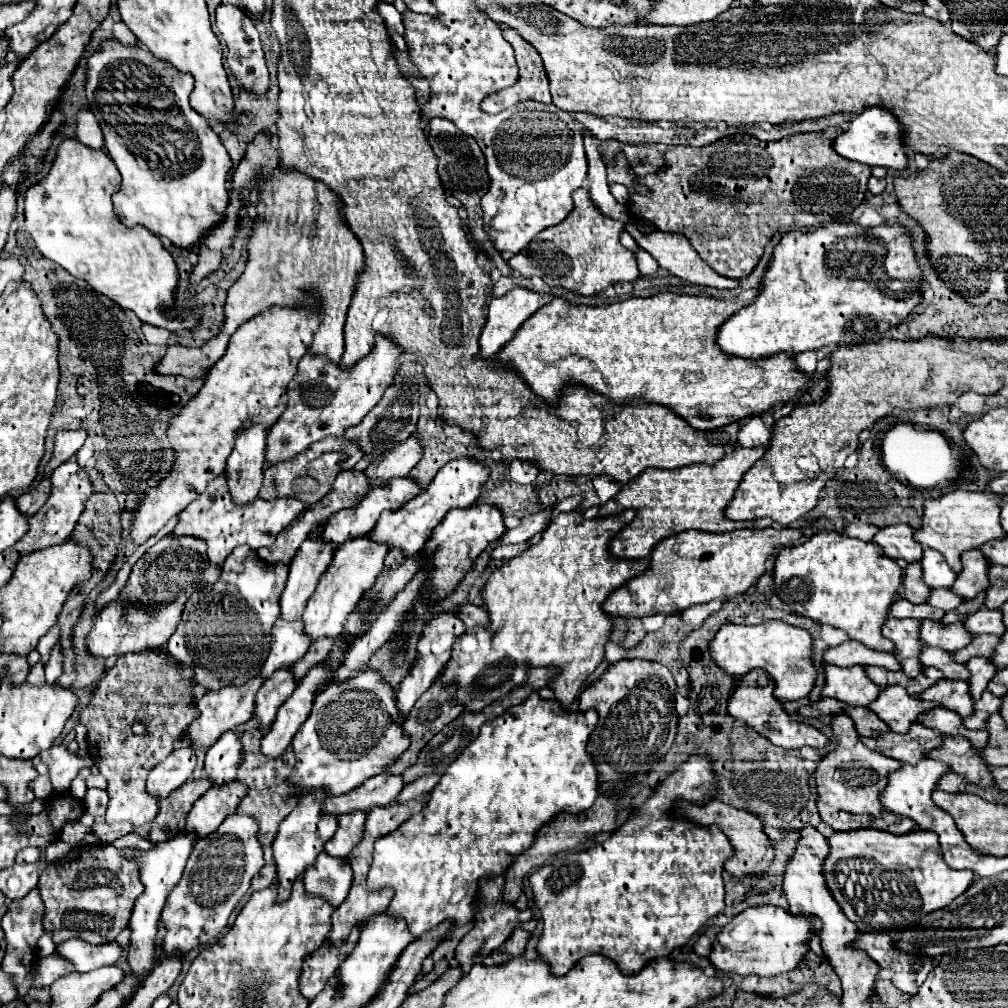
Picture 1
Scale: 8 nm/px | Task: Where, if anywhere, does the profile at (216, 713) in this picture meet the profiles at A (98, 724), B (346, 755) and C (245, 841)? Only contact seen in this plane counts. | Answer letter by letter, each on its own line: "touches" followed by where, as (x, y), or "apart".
A: touches (193, 719)
B: apart
C: apart

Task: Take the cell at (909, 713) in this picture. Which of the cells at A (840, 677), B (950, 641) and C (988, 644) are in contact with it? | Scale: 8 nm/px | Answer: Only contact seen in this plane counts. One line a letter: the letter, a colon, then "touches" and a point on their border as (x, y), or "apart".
A: touches (876, 698)
B: apart
C: apart

